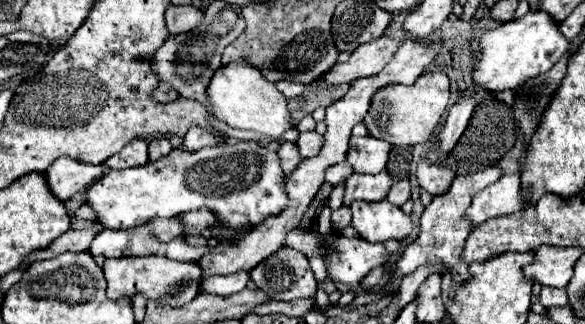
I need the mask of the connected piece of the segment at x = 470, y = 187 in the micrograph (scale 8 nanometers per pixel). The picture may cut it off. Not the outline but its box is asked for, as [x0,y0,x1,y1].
[393,166,503,290]

